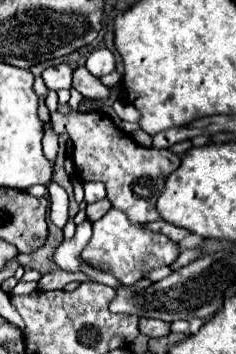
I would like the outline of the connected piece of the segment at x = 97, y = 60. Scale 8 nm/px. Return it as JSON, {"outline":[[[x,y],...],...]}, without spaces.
{"outline":[[[99,48],[87,58],[85,66],[97,78],[111,74],[111,72],[115,72],[115,54],[109,48]]]}

